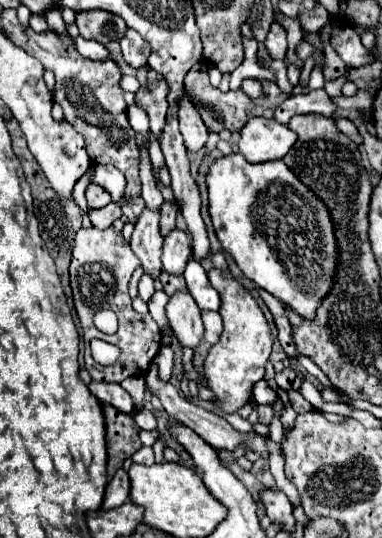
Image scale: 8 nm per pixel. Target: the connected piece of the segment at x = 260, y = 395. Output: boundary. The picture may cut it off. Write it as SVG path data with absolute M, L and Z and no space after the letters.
M264 379L254 385L252 393L254 393L254 399L256 399L258 405L270 405L270 403L274 403L278 399L278 393Z

